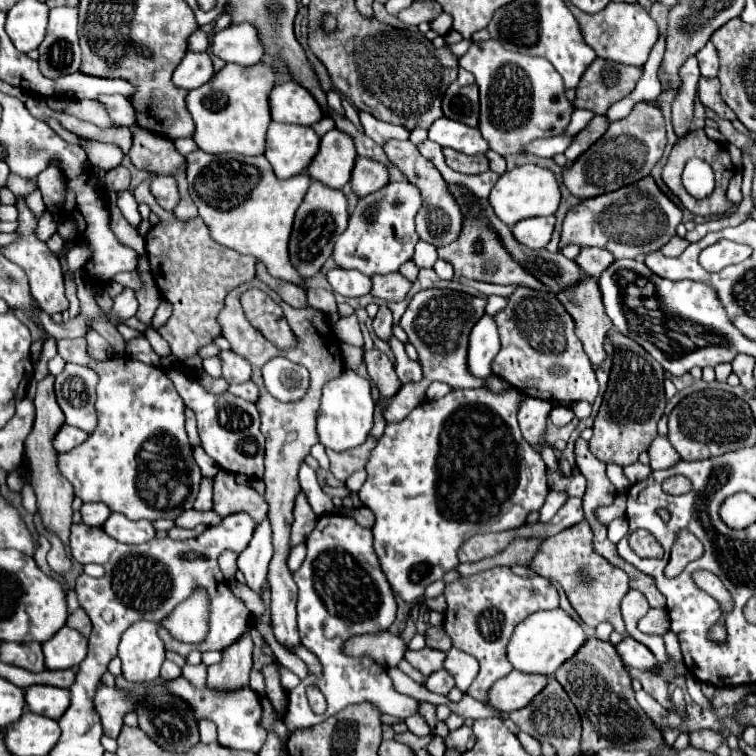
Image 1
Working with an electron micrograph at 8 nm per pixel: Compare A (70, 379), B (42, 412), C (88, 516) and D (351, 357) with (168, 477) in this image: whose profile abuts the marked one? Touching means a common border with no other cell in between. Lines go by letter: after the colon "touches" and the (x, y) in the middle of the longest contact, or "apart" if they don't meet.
A: touches (95, 389)
B: touches (64, 476)
C: touches (101, 502)
D: apart

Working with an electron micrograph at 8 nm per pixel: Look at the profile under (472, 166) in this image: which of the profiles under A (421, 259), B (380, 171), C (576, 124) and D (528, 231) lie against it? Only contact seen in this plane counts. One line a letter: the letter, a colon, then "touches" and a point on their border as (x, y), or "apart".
A: apart
B: apart
C: apart
D: apart

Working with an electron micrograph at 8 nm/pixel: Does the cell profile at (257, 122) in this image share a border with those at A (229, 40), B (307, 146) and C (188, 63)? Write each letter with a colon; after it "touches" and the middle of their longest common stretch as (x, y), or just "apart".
A: touches (242, 64)
B: touches (266, 136)
C: touches (202, 84)

